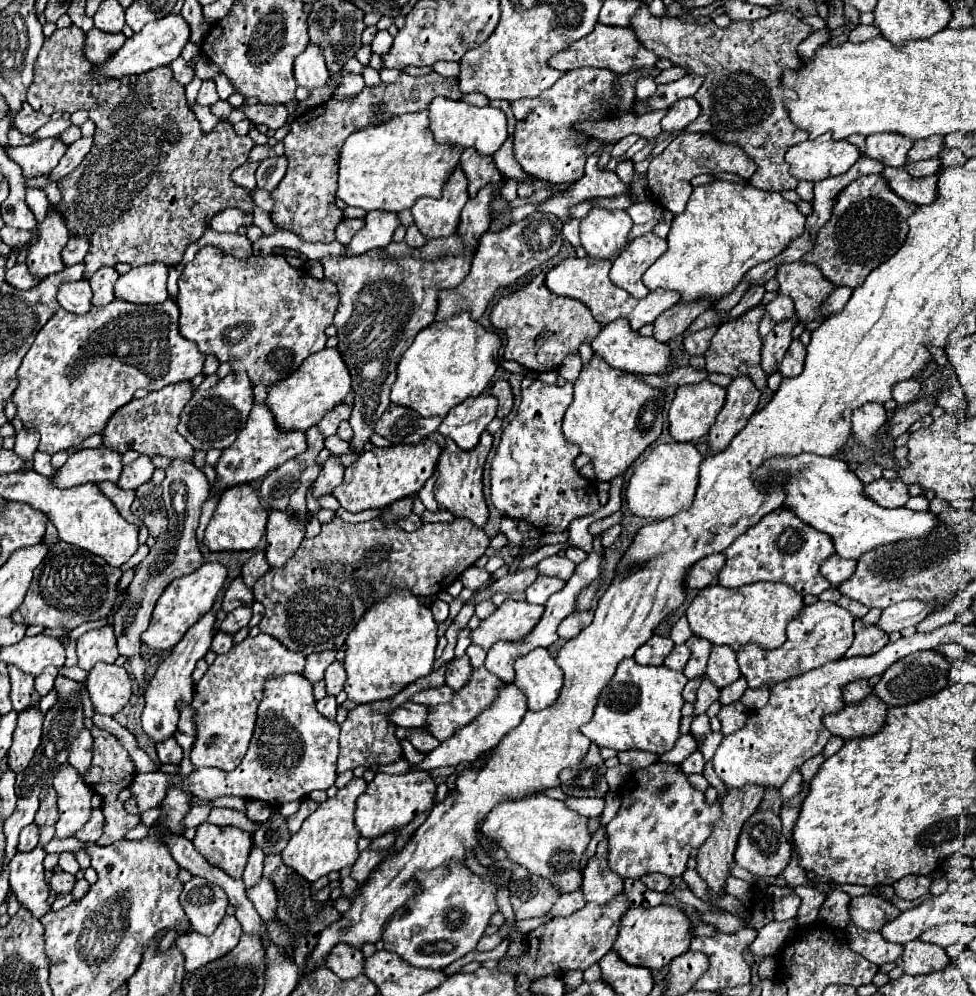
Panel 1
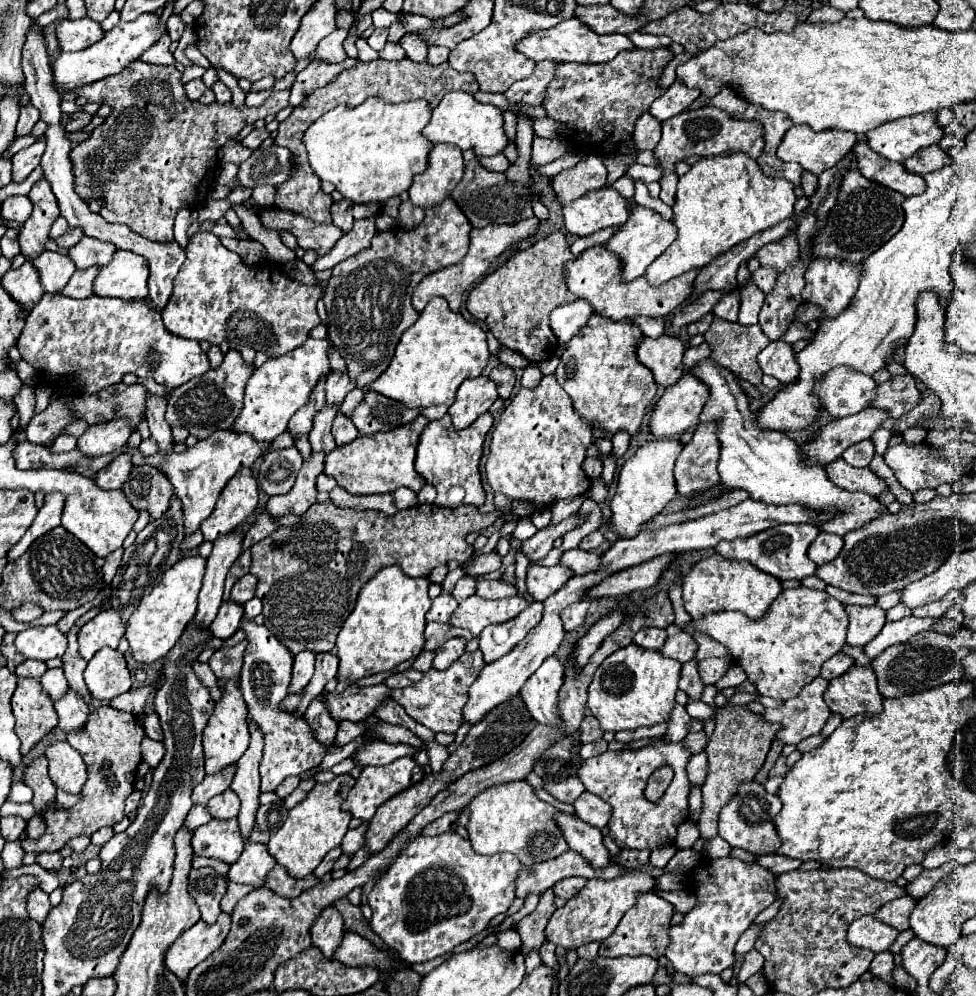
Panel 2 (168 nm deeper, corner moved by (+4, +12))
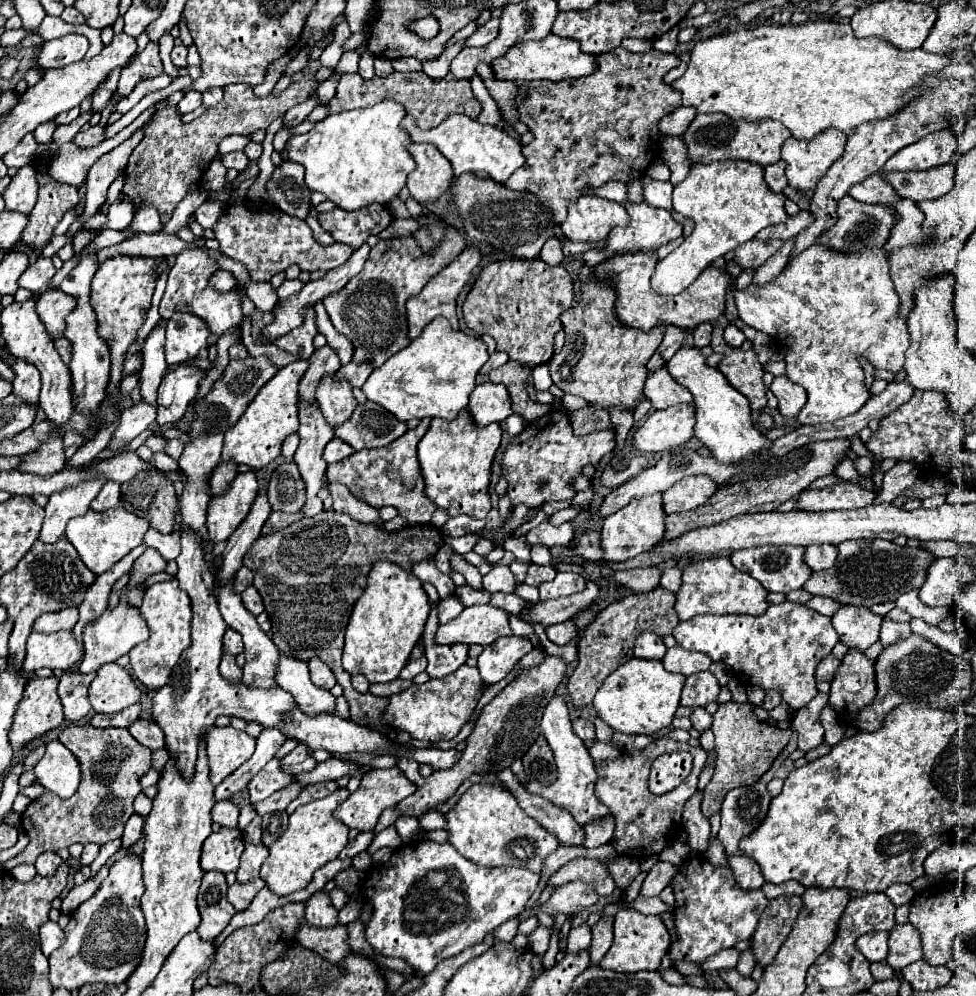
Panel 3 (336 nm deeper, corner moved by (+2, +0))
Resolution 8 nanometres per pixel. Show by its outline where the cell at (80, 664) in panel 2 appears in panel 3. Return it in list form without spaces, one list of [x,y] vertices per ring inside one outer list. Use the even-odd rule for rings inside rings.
[[[140,545],[136,547],[134,551],[130,551],[126,557],[122,557],[122,561],[118,561],[118,565],[114,565],[112,569],[108,569],[106,573],[98,575],[94,585],[90,585],[90,589],[86,589],[86,597],[84,601],[78,605],[78,611],[80,611],[80,621],[78,625],[72,629],[72,633],[76,635],[78,643],[82,645],[82,627],[86,623],[90,623],[92,619],[98,617],[100,611],[104,611],[108,607],[108,595],[112,591],[112,585],[116,583],[116,579],[124,573],[128,573],[134,565],[134,561],[146,551],[146,545]]]

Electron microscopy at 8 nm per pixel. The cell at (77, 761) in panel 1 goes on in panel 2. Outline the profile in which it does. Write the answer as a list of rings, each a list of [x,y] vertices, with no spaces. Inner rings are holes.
[[[68,691],[60,701],[54,703],[54,709],[60,717],[58,729],[64,733],[76,733],[84,729],[88,721],[88,705],[82,701],[80,695],[74,691]]]

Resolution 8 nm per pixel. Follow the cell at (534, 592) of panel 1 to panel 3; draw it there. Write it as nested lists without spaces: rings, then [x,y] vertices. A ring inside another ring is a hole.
[[[558,573],[552,581],[542,583],[538,589],[540,589],[540,601],[566,597],[566,595],[574,595],[586,589],[586,579],[576,573]]]

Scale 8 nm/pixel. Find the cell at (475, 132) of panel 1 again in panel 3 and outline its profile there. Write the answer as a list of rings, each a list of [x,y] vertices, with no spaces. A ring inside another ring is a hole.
[[[406,115],[402,119],[402,127],[412,137],[412,141],[436,145],[442,151],[442,155],[452,163],[452,171],[456,177],[462,173],[484,171],[496,183],[504,183],[526,161],[522,155],[522,145],[516,139],[512,139],[506,131],[502,131],[494,125],[482,125],[466,115],[450,115],[444,123],[440,123],[438,127],[434,127],[430,131],[418,129],[414,125],[412,115]]]

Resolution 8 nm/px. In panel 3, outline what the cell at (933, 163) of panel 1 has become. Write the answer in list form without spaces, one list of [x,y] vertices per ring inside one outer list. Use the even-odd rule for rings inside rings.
[[[946,163],[938,169],[928,169],[922,173],[886,173],[880,171],[882,179],[886,179],[900,197],[908,197],[912,201],[926,201],[942,197],[954,183],[954,165]]]

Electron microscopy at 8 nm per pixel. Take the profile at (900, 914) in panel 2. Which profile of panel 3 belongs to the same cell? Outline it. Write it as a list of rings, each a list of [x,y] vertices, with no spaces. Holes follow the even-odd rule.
[[[910,923],[896,925],[890,931],[890,953],[886,957],[890,967],[900,971],[906,965],[920,959],[922,959],[922,945],[920,945],[918,931]]]

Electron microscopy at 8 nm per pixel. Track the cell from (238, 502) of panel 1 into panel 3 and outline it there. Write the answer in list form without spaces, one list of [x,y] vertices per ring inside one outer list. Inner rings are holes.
[[[254,471],[238,473],[230,487],[220,495],[214,495],[208,503],[208,517],[206,527],[210,541],[226,541],[236,527],[248,515],[254,499],[258,493],[258,481]]]

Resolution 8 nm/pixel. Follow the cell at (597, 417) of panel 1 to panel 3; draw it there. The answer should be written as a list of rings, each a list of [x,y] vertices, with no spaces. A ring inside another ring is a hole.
[[[594,271],[582,281],[580,287],[574,285],[574,305],[562,313],[560,323],[566,333],[566,343],[558,355],[548,363],[554,385],[564,393],[572,393],[588,399],[594,407],[636,407],[644,397],[644,381],[648,377],[646,363],[656,353],[662,337],[664,325],[656,325],[650,331],[630,329],[618,321],[614,313],[616,291],[610,277],[600,279]]]

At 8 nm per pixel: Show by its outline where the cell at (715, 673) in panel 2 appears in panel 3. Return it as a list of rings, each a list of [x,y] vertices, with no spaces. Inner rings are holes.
[[[702,671],[698,675],[690,675],[682,689],[682,701],[684,707],[704,707],[710,701],[716,701],[720,693],[720,685],[716,677],[710,671]]]

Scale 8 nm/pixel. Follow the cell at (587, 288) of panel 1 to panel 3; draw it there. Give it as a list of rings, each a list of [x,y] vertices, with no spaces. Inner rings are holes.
[[[626,253],[608,261],[602,261],[596,265],[596,273],[600,277],[606,275],[616,275],[616,291],[618,291],[618,301],[616,301],[616,313],[620,317],[620,321],[628,327],[636,327],[636,329],[652,329],[658,321],[666,323],[666,325],[676,325],[682,329],[694,329],[698,323],[704,321],[714,321],[718,317],[724,315],[724,305],[726,305],[726,291],[730,289],[730,285],[734,283],[732,277],[716,267],[704,269],[702,275],[698,275],[698,279],[680,295],[674,297],[666,297],[660,293],[654,293],[650,287],[650,277],[654,273],[658,259],[654,253]]]

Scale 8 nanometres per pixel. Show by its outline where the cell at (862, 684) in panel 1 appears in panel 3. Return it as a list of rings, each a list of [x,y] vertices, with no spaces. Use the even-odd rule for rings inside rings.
[[[830,655],[822,663],[818,663],[818,669],[816,669],[816,689],[820,693],[828,693],[830,691],[830,681],[832,681],[838,665],[840,665],[840,659],[836,659],[834,655]]]

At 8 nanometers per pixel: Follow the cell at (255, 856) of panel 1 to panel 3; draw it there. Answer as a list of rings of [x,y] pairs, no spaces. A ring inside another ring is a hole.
[[[222,653],[222,659],[220,659],[220,673],[222,673],[222,677],[232,679],[232,681],[242,679],[242,669],[236,665],[234,657],[226,655],[226,653]]]

